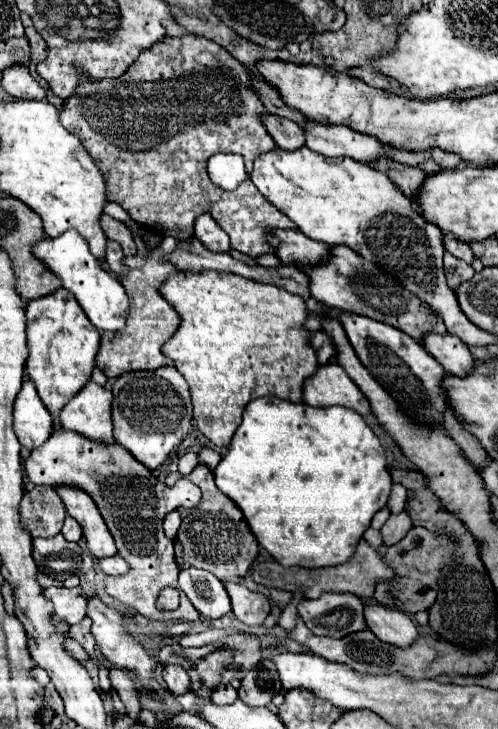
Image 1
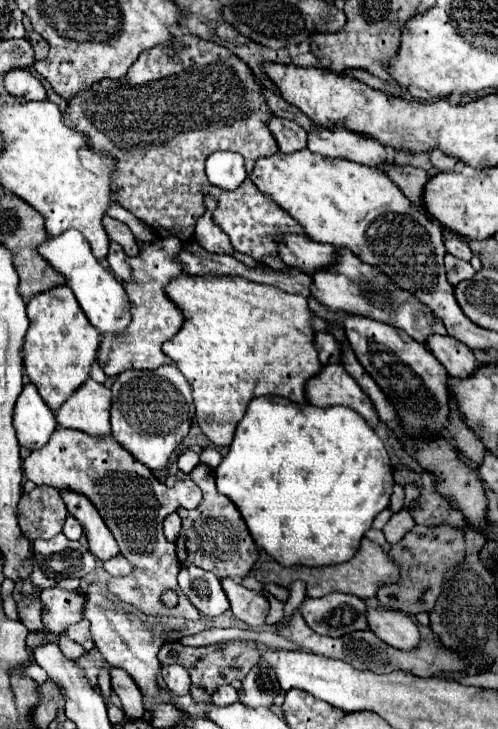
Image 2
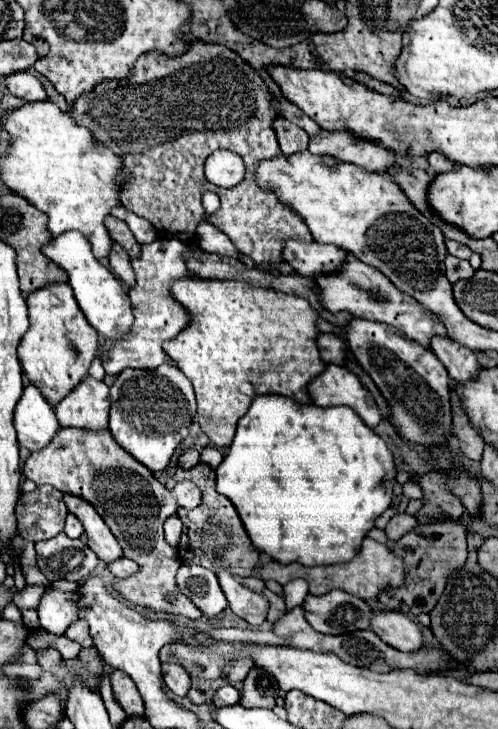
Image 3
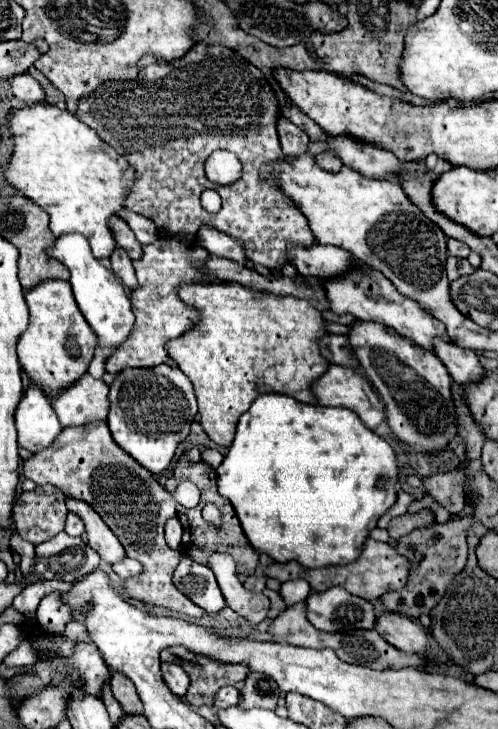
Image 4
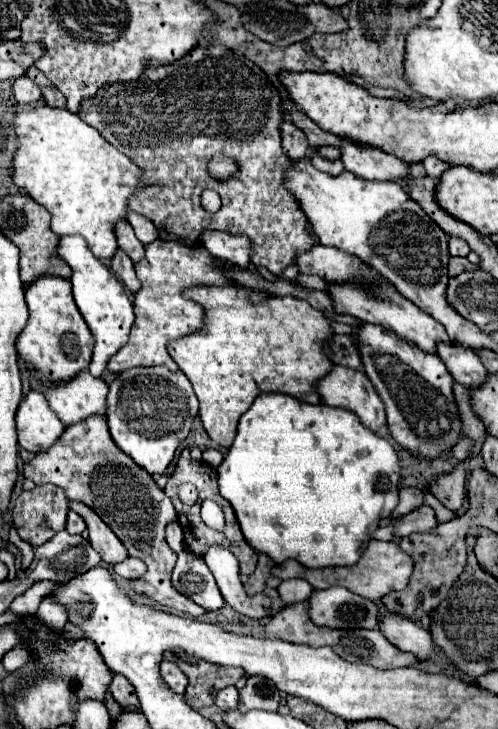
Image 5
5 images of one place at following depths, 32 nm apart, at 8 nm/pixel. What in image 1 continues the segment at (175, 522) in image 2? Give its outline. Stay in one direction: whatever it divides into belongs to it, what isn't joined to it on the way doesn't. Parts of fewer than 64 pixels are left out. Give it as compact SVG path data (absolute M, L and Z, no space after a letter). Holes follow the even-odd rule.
M172 510L172 512L168 512L168 516L164 516L164 532L172 540L176 536L178 528L180 528L180 514L178 514L178 510Z

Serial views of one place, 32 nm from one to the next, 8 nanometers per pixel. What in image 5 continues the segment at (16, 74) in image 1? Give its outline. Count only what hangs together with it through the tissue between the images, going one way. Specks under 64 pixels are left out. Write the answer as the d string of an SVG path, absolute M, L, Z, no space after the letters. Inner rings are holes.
M28 76L16 78L12 82L12 92L20 104L36 104L42 98L40 88Z

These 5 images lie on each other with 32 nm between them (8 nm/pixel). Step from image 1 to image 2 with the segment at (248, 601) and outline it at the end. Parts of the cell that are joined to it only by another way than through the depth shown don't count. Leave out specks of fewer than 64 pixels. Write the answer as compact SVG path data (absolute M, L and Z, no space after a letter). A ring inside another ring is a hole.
M230 578L222 580L222 588L230 600L232 612L238 620L246 622L248 626L262 626L268 614L268 598L260 596L248 588L244 588L242 584L236 584Z

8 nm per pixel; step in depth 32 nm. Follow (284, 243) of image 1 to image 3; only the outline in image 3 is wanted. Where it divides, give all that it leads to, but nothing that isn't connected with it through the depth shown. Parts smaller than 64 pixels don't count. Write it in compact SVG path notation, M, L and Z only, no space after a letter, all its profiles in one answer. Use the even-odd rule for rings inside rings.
M288 240L284 244L284 260L300 274L328 274L342 266L346 252L334 244L318 244L304 240Z

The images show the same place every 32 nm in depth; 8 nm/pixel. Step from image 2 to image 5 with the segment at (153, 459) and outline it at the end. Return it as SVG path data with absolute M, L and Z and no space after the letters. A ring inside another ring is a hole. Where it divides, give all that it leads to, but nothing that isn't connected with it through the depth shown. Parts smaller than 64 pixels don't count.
M166 366L128 368L116 376L108 394L108 428L116 446L126 452L140 468L162 474L174 458L176 448L188 436L198 400L184 372L170 372Z

